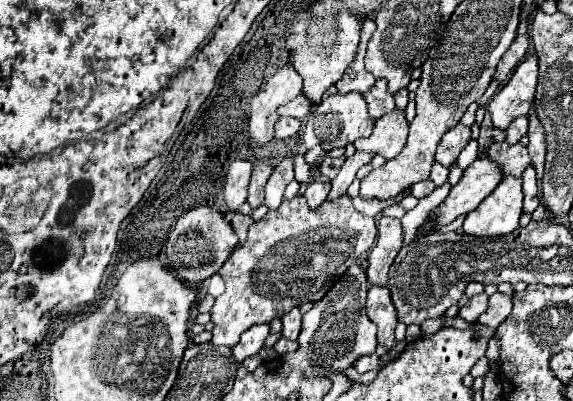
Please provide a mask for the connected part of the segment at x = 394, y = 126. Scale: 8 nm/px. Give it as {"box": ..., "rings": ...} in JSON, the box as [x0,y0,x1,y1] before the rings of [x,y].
{"box":[353,110,409,160],"rings":[[[393,110],[391,114],[381,116],[375,122],[373,134],[369,138],[359,138],[353,144],[361,152],[379,154],[379,156],[391,160],[405,146],[407,132],[409,132],[409,128],[407,128],[407,120],[405,120],[403,112],[401,110]]]}

